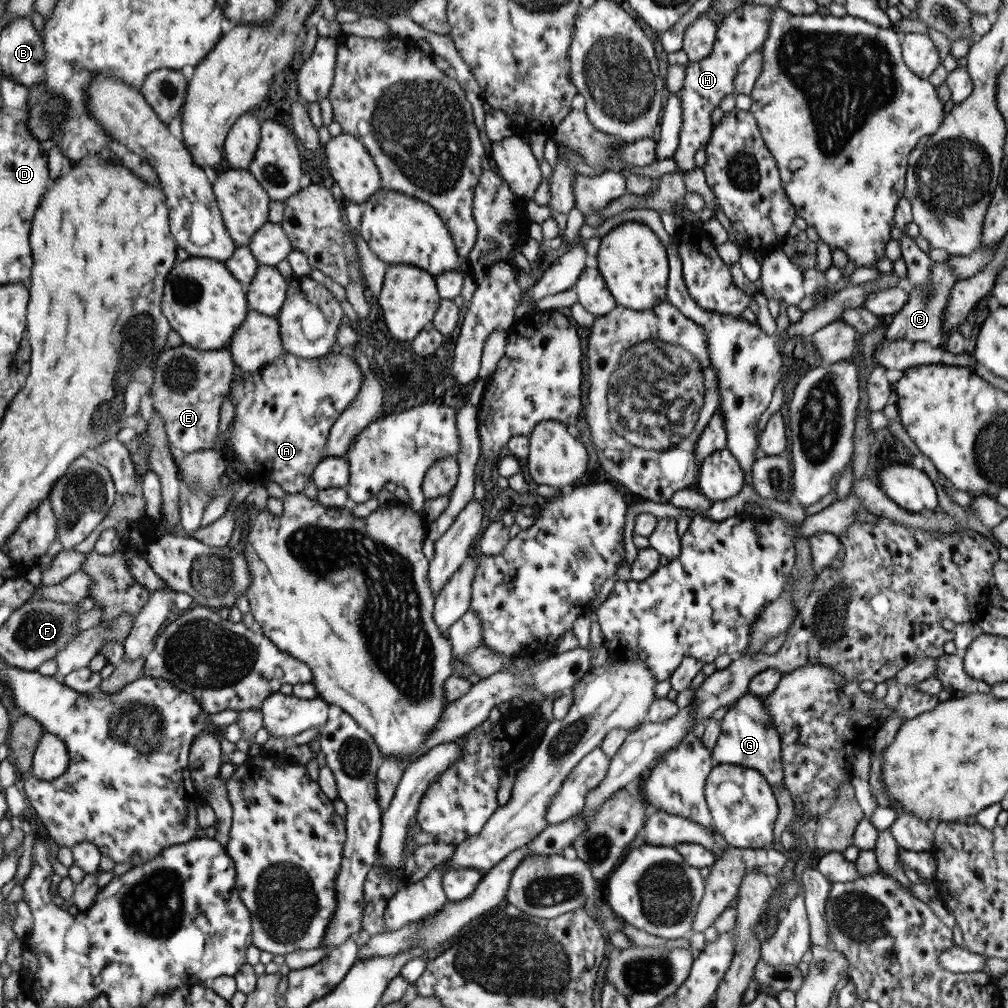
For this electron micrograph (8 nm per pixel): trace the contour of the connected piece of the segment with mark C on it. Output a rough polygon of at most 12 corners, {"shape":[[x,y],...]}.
{"shape":[[932,262],[925,296],[907,291],[885,338],[939,343],[956,274]]}

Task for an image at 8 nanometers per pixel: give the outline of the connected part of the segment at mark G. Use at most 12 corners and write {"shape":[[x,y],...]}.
{"shape":[[745,693],[720,719],[718,764],[783,778],[781,741],[761,695]]}

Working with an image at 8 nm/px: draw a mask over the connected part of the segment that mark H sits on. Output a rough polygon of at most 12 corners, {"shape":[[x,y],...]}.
{"shape":[[743,4],[716,26],[678,90],[682,172],[711,136],[710,113],[734,94],[738,64],[764,43],[770,6]]}

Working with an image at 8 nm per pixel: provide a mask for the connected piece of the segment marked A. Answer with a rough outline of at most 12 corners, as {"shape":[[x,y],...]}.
{"shape":[[281,353],[230,381],[227,456],[302,493],[359,365]]}

